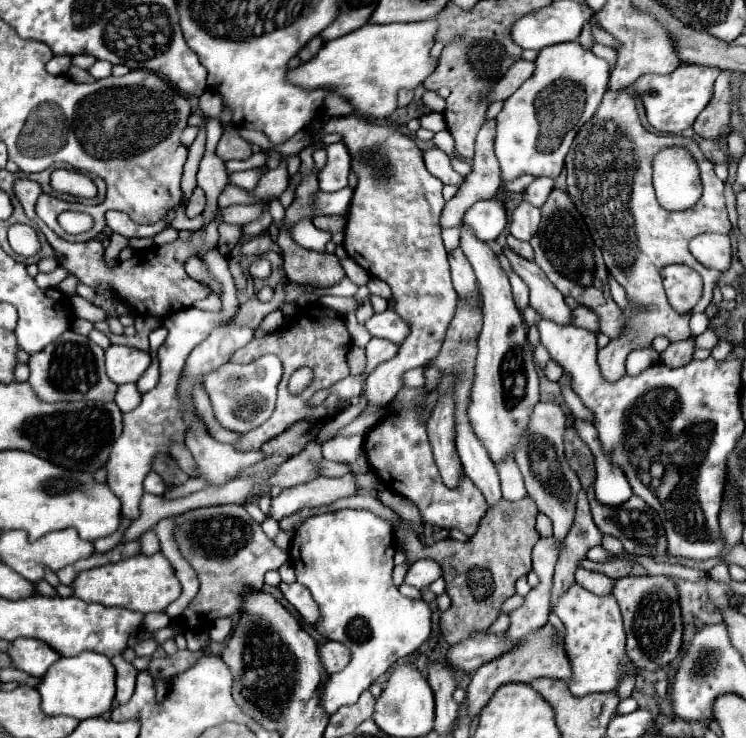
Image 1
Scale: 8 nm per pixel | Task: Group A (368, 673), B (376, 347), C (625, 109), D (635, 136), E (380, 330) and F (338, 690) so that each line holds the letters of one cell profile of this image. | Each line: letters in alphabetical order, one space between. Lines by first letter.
A F
B
C D
E

